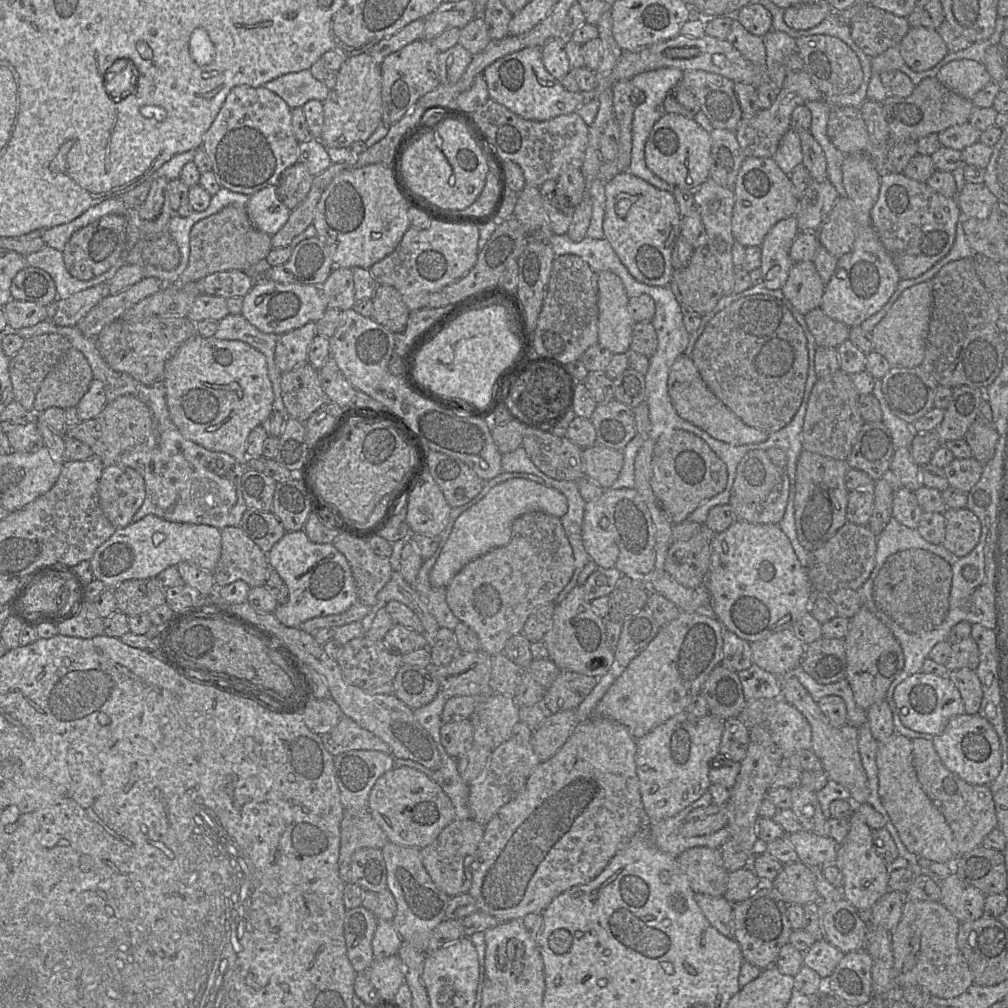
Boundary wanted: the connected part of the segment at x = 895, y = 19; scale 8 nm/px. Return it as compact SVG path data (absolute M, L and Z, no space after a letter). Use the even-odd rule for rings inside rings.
M873 5L862 7L849 26L854 43L869 56L877 56L890 47L898 46L910 28L907 17Z

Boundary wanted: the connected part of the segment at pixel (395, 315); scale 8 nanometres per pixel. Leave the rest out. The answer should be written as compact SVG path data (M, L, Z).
M378 285L372 300L371 318L392 333L405 330L410 310L397 289Z

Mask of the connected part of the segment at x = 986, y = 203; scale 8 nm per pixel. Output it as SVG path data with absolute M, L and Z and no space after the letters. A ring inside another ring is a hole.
M966 183L956 196L961 213L965 217L986 218L998 199L983 183Z

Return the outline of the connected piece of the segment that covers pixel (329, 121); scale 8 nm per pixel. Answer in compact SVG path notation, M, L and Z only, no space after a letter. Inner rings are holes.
M363 53L345 58L337 71L335 86L322 102L324 110L324 124L320 140L326 148L350 147L357 141L366 141L382 123L382 96L381 96L381 67L369 53Z

